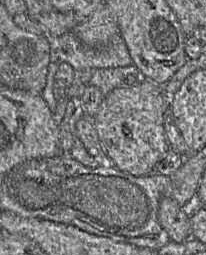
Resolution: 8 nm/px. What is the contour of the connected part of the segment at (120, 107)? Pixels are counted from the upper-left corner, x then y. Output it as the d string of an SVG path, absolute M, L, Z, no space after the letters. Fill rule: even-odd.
M149 80L115 88L105 95L91 120L106 153L106 163L133 176L155 172L156 164L170 149L164 130L166 107L163 86ZM124 128L129 129L129 134L124 133Z

